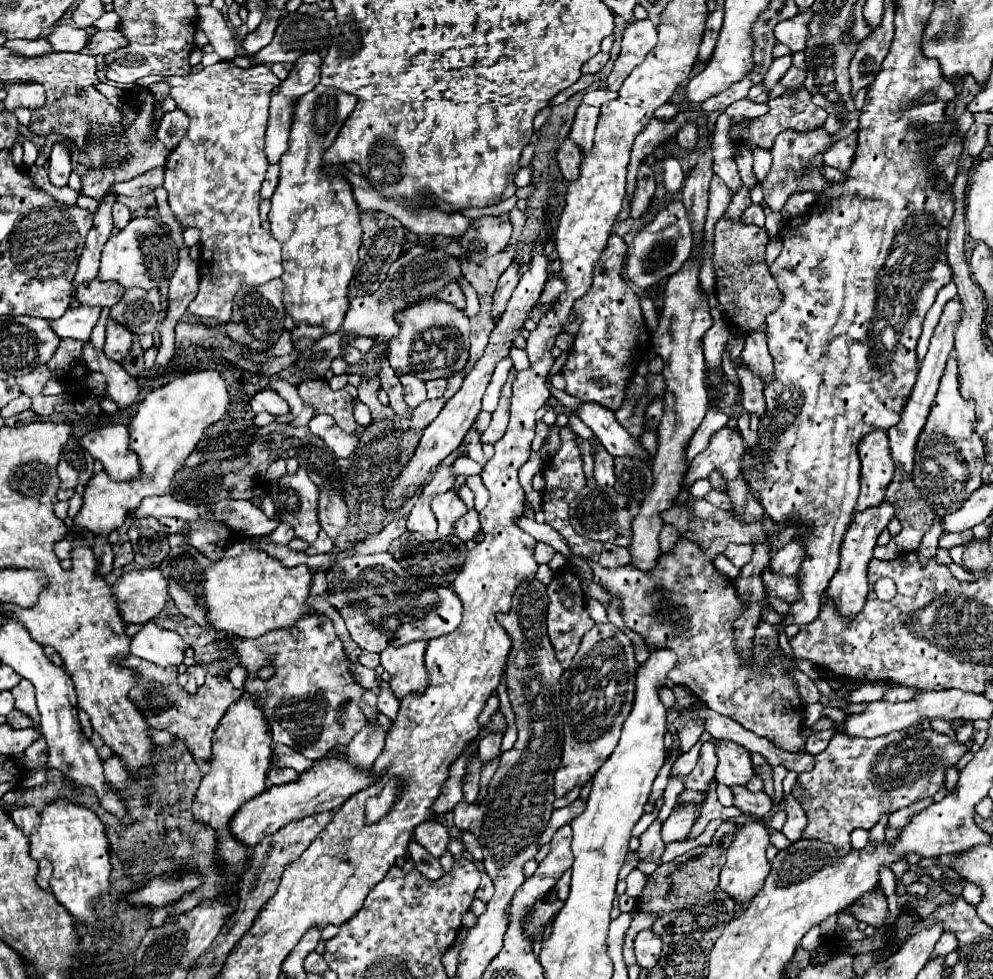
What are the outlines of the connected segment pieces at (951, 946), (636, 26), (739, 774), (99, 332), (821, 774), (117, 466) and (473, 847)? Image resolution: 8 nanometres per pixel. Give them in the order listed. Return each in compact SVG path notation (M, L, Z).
M943 933L943 937L937 941L937 945L935 945L935 949L933 949L933 955L931 955L931 959L933 957L945 957L945 955L949 955L951 951L955 951L955 947L957 947L957 937L953 935L953 933Z
M651 19L635 21L625 29L621 41L621 55L617 57L617 61L627 61L627 77L647 57L653 45L657 45L657 29Z
M717 741L717 759L717 783L745 785L755 775L749 751L733 741Z
M101 309L101 317L99 317L99 321L97 321L97 325L93 327L93 333L91 333L91 341L93 341L93 347L95 349L103 349L107 317L109 317L109 309Z
M907 729L901 733L889 733L885 737L861 739L861 737L845 737L843 733L835 733L831 737L829 747L815 755L815 767L809 773L801 773L797 783L803 789L801 807L807 815L807 827L801 839L819 839L835 847L839 857L845 857L851 849L851 831L855 829L871 829L883 815L891 815L919 799L933 797L941 785L945 783L945 771L955 767L957 761L971 749L973 737L969 743L961 745L957 739L951 739L935 729L921 729L915 735L909 735Z
M125 425L95 427L81 437L81 445L91 453L93 459L103 463L103 469L115 481L125 481L141 473L137 455L127 447L129 431Z
M463 833L463 843L465 843L465 849L473 855L475 861L483 861L483 853L481 853L481 845L479 841L473 837L473 833Z

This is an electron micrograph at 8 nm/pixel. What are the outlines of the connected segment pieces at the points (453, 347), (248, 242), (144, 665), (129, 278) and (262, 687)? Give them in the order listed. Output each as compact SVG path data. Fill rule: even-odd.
M421 299L417 303L407 305L403 311L399 311L397 323L399 323L399 335L389 339L387 357L399 375L411 373L423 381L439 379L439 377L447 379L465 367L465 363L469 359L469 317L463 311L459 311L457 307L453 307L445 301L437 301L437 299Z
M219 61L211 67L203 67L199 73L185 77L165 77L171 85L171 97L177 107L187 113L189 129L181 143L171 151L165 165L165 189L169 193L169 205L181 227L197 227L201 231L201 283L199 293L189 305L189 311L203 319L217 319L227 323L233 309L233 297L241 285L257 287L271 279L281 277L281 245L261 227L259 219L259 189L265 179L269 161L263 153L265 129L269 119L271 89L281 81L273 75L269 65L253 63L249 69L237 67L233 61Z
M123 657L117 659L119 665L129 667L135 671L137 675L137 685L129 691L129 701L137 705L137 709L141 711L141 715L145 717L145 721L153 727L153 729L165 729L171 735L177 735L185 741L185 745L189 747L191 755L201 757L201 759L209 759L211 757L211 737L213 731L217 729L221 717L225 715L227 707L231 705L231 701L237 701L243 694L243 689L235 689L229 679L215 679L211 675L207 675L207 681L203 687L197 689L195 695L189 695L175 679L175 667L157 667L149 661L141 661L139 657Z
M135 217L129 225L119 231L119 235L109 237L101 255L101 281L117 281L125 289L139 287L139 289L153 289L159 287L163 281L171 279L177 269L177 247L167 233L167 227L161 225L153 217Z
M303 615L289 629L277 629L259 639L233 637L231 643L249 671L245 693L259 695L259 705L271 725L275 743L283 743L317 761L331 749L343 749L367 725L367 717L359 709L365 689L353 679L347 667L347 657L331 619ZM265 665L275 667L275 675L267 681L257 677L257 671Z

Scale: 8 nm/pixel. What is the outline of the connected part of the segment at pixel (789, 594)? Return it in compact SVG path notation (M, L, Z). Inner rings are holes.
M769 569L763 571L763 583L765 583L765 593L773 597L781 597L783 601L795 601L799 597L797 593L797 577L781 577L771 573Z

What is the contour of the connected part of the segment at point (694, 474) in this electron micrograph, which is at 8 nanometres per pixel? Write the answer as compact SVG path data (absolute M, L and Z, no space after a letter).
M723 427L711 437L709 447L693 459L683 479L683 489L689 491L697 479L707 479L711 471L719 471L725 481L733 481L741 475L741 453L745 453L743 437L737 431Z

